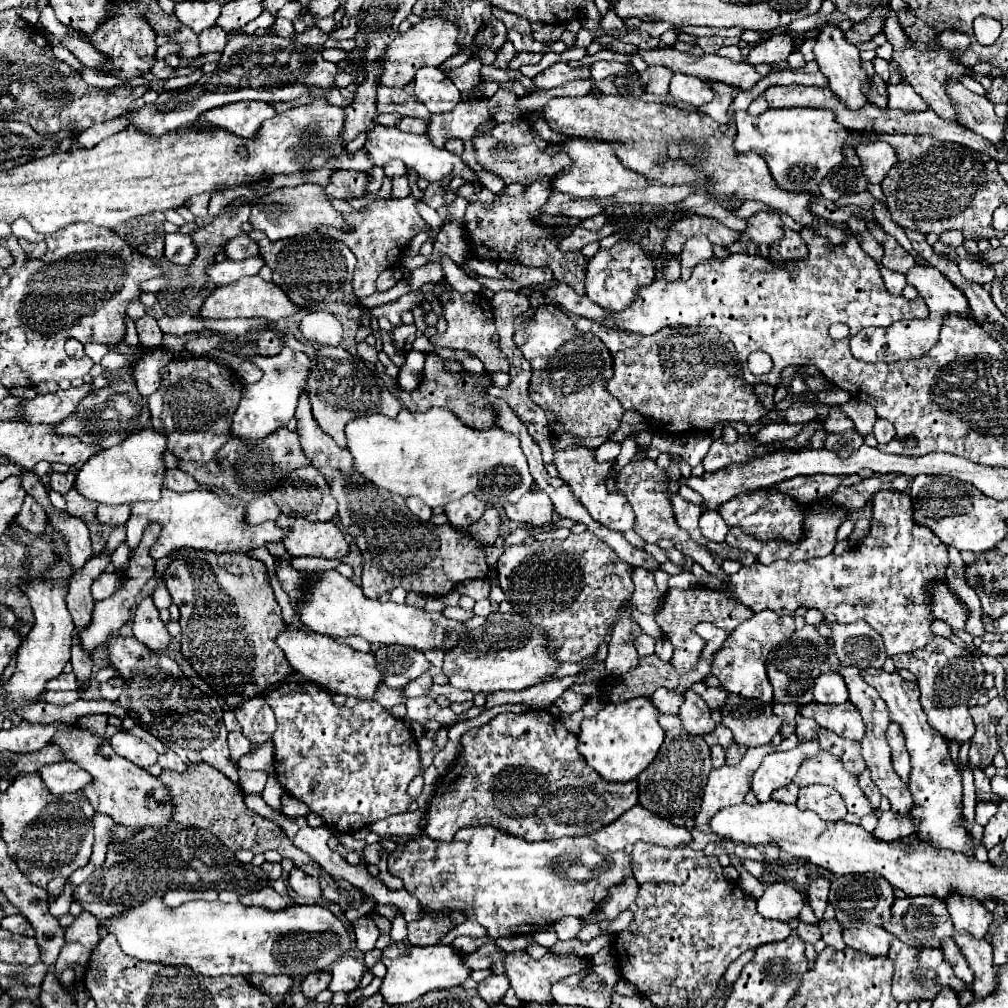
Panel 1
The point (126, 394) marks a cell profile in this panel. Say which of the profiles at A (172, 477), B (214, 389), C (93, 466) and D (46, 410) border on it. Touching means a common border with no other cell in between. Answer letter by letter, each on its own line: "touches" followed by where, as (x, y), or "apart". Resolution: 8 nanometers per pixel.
A: apart
B: touches (149, 411)
C: touches (127, 437)
D: touches (76, 407)

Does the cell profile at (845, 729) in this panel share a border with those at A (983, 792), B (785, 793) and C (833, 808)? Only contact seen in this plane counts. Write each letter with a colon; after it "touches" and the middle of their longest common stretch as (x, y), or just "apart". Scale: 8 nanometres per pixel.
A: apart
B: apart
C: apart

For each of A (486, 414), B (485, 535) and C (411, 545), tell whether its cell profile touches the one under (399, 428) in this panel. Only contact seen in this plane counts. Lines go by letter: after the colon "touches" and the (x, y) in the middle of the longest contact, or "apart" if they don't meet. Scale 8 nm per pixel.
A: touches (429, 409)
B: touches (493, 506)
C: touches (365, 477)

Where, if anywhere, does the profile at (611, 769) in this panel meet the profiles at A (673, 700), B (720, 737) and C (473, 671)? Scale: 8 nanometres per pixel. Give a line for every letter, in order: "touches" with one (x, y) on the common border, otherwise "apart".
A: touches (655, 705)
B: apart
C: apart

